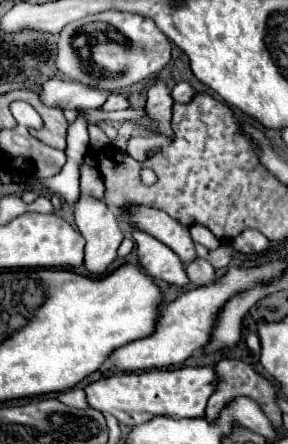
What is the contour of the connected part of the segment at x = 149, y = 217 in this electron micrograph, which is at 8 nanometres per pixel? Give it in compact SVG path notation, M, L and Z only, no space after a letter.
M139 205L131 215L123 217L123 223L127 227L137 225L139 229L157 237L161 243L171 247L183 263L189 263L197 257L195 247L193 247L193 239L189 235L189 227L179 225L179 221L175 221L171 215L167 215L161 209Z

